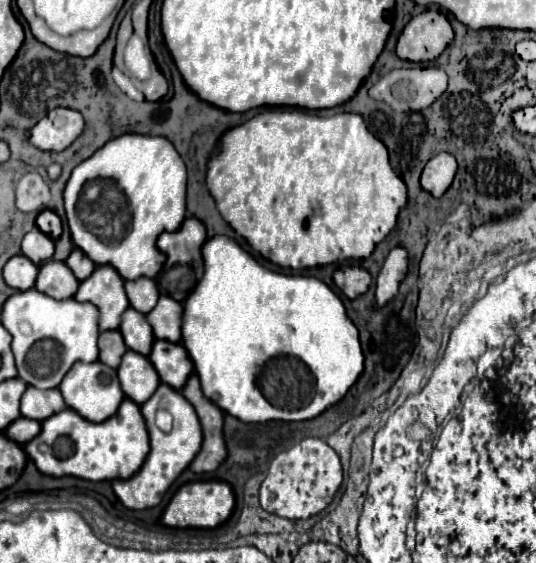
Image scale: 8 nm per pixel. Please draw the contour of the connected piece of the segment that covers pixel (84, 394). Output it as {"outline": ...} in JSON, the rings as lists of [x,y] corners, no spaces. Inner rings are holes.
{"outline":[[[96,360],[92,364],[76,362],[70,368],[70,372],[64,376],[64,380],[62,380],[62,384],[58,388],[60,388],[62,396],[64,396],[66,406],[76,410],[80,416],[84,416],[86,420],[92,420],[92,422],[104,422],[108,416],[112,416],[116,412],[116,408],[124,400],[124,392],[120,388],[116,370],[108,368],[100,360]]]}

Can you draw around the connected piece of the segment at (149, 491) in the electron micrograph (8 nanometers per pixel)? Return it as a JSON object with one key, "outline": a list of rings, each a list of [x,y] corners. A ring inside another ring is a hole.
{"outline":[[[160,384],[158,390],[152,394],[152,398],[142,404],[142,416],[144,416],[148,432],[150,432],[150,454],[148,454],[146,462],[142,464],[142,468],[134,476],[130,476],[128,480],[114,480],[112,482],[116,496],[130,510],[158,506],[162,502],[166,490],[170,488],[170,484],[190,466],[190,462],[194,460],[194,456],[202,444],[202,428],[200,428],[200,420],[196,416],[196,410],[192,408],[192,404],[188,404],[188,400],[184,400],[184,396],[180,396],[180,392],[176,392],[174,388],[168,388],[168,384]],[[158,410],[168,410],[172,414],[174,424],[172,424],[170,432],[162,432],[154,424],[154,414]]]}

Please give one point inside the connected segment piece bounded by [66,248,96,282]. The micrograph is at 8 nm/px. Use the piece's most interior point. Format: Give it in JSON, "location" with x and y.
{"location":[79,264]}

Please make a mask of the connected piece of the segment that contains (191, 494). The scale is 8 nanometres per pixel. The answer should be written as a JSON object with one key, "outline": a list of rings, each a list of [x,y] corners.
{"outline":[[[222,480],[188,482],[170,500],[168,508],[162,514],[162,522],[174,528],[216,528],[228,520],[232,508],[234,508],[234,492],[228,482]]]}

